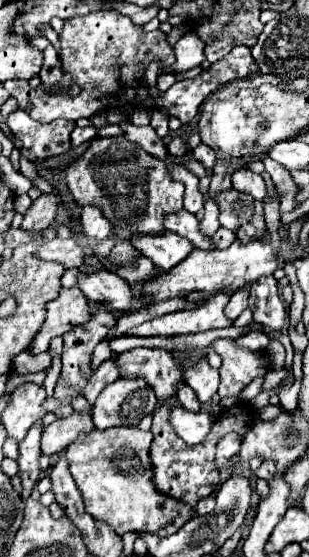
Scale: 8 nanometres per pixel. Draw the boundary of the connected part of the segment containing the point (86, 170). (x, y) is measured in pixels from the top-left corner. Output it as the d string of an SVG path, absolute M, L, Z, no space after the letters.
M97 137L97 139L93 139L89 149L67 167L67 177L65 179L67 179L67 187L69 187L71 195L75 197L75 201L79 205L99 207L103 211L103 215L111 221L113 233L119 237L119 243L113 247L109 259L117 265L133 263L139 255L133 249L133 245L129 243L129 235L159 233L159 231L163 231L163 217L167 213L175 213L175 211L183 209L183 183L177 183L169 177L169 171L167 171L163 161L155 159L145 149L127 141L125 137Z

